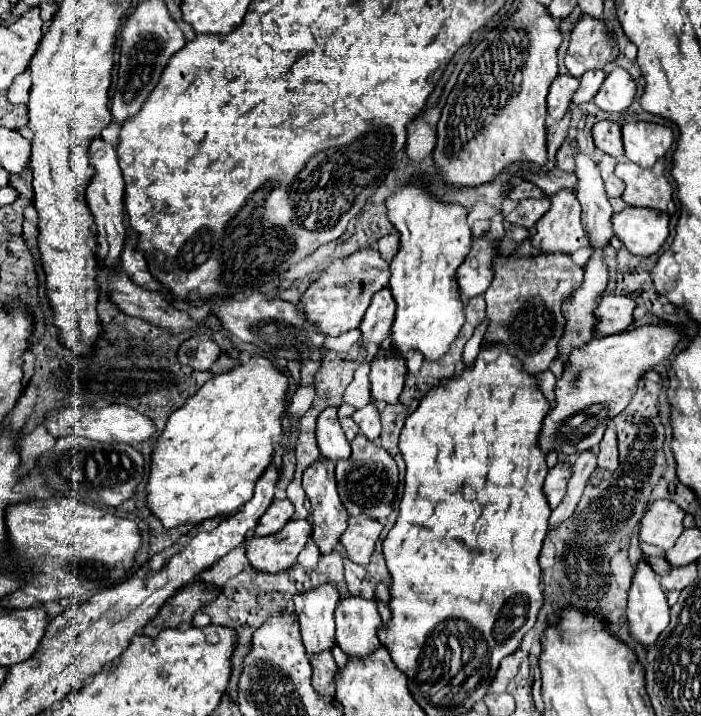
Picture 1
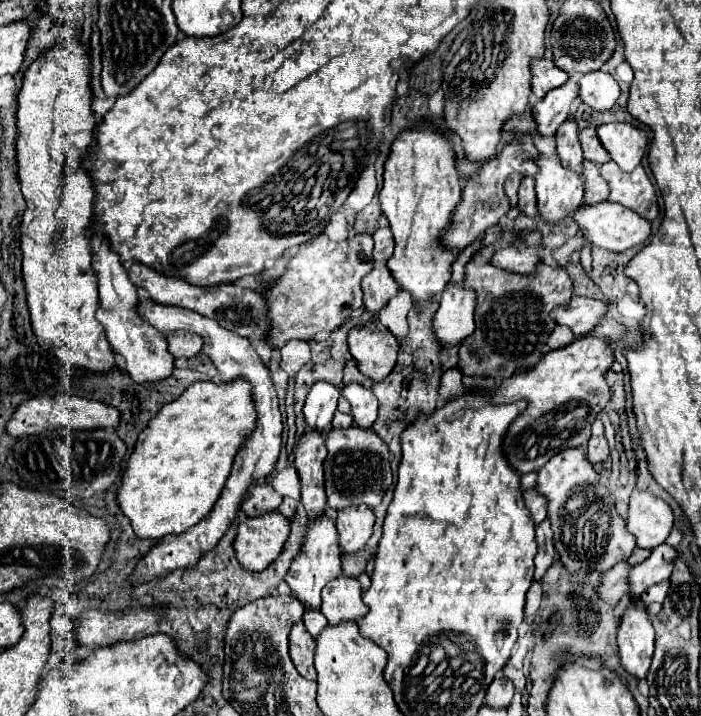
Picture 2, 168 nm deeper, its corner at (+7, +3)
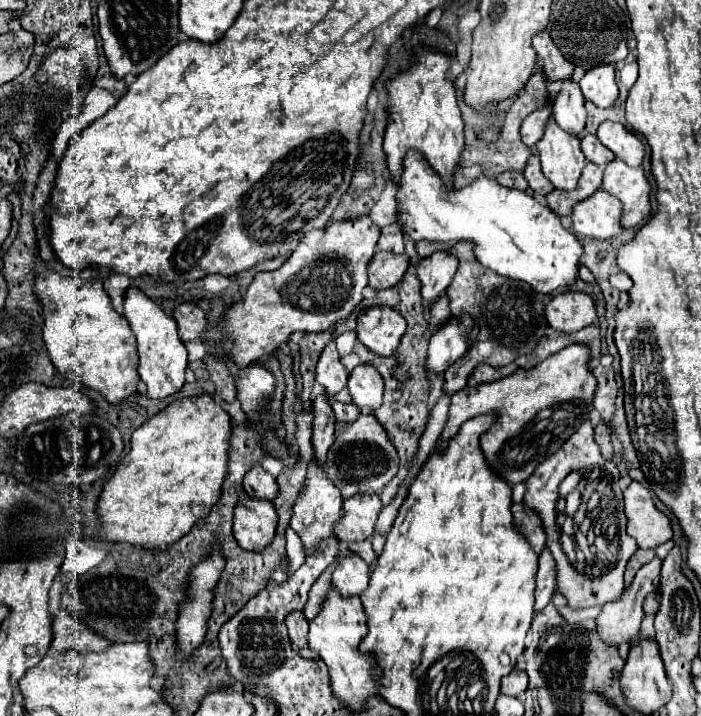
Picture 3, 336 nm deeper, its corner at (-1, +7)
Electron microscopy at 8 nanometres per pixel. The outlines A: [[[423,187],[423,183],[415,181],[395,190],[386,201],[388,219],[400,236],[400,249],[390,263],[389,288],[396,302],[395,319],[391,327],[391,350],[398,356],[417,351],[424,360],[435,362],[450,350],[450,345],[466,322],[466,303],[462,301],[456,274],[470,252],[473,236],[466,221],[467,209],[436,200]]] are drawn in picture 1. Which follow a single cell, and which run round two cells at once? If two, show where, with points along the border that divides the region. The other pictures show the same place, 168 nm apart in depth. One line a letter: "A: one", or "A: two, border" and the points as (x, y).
A: one

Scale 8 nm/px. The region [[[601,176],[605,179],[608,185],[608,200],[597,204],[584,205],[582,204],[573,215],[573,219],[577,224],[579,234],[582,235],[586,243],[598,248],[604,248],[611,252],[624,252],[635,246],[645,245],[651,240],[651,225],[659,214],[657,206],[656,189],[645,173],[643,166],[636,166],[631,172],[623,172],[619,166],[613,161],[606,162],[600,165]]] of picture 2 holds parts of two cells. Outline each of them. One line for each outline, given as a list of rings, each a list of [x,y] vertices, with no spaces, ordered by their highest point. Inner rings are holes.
[[[613,161],[606,162],[600,165],[601,176],[605,179],[608,185],[608,199],[610,202],[616,202],[625,206],[628,210],[639,214],[640,217],[653,222],[659,214],[657,206],[656,189],[645,173],[643,166],[636,166],[631,172],[623,172],[619,166]]]
[[[604,200],[597,204],[582,204],[573,215],[573,219],[577,224],[579,234],[582,235],[586,243],[598,248],[604,248],[611,252],[624,252],[635,246],[645,245],[651,240],[651,225],[648,219],[642,218],[639,214],[628,210],[616,202]]]

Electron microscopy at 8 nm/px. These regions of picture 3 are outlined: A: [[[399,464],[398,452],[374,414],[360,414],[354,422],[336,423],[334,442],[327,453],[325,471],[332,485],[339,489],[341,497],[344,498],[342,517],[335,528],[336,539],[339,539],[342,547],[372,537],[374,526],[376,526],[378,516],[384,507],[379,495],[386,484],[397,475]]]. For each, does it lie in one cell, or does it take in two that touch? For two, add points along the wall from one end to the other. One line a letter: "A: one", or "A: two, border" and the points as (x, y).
A: two, border (378, 495), (374, 492), (356, 493), (344, 500)

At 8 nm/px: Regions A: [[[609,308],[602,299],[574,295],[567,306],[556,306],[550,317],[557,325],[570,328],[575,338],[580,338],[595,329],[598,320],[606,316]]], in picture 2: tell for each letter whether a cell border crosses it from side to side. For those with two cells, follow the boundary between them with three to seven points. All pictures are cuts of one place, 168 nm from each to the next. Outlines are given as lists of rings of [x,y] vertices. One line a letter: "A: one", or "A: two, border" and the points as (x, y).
A: one

